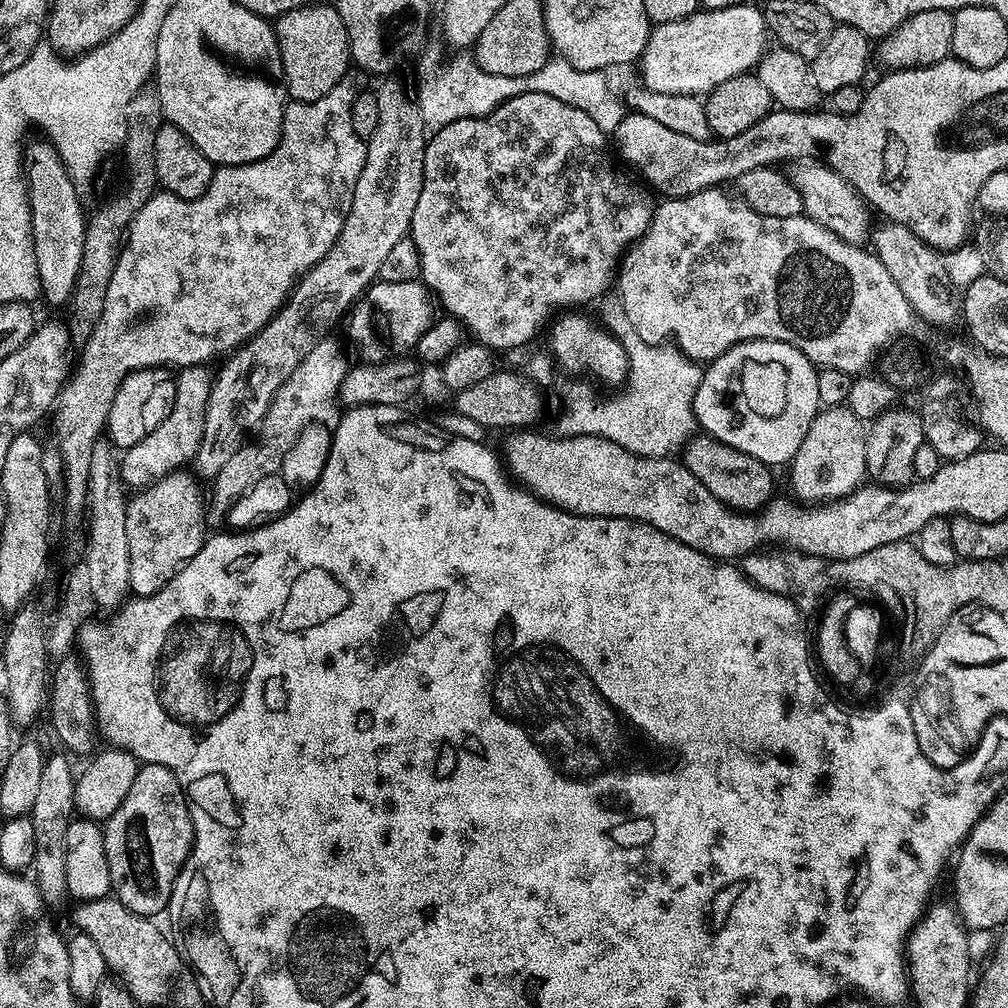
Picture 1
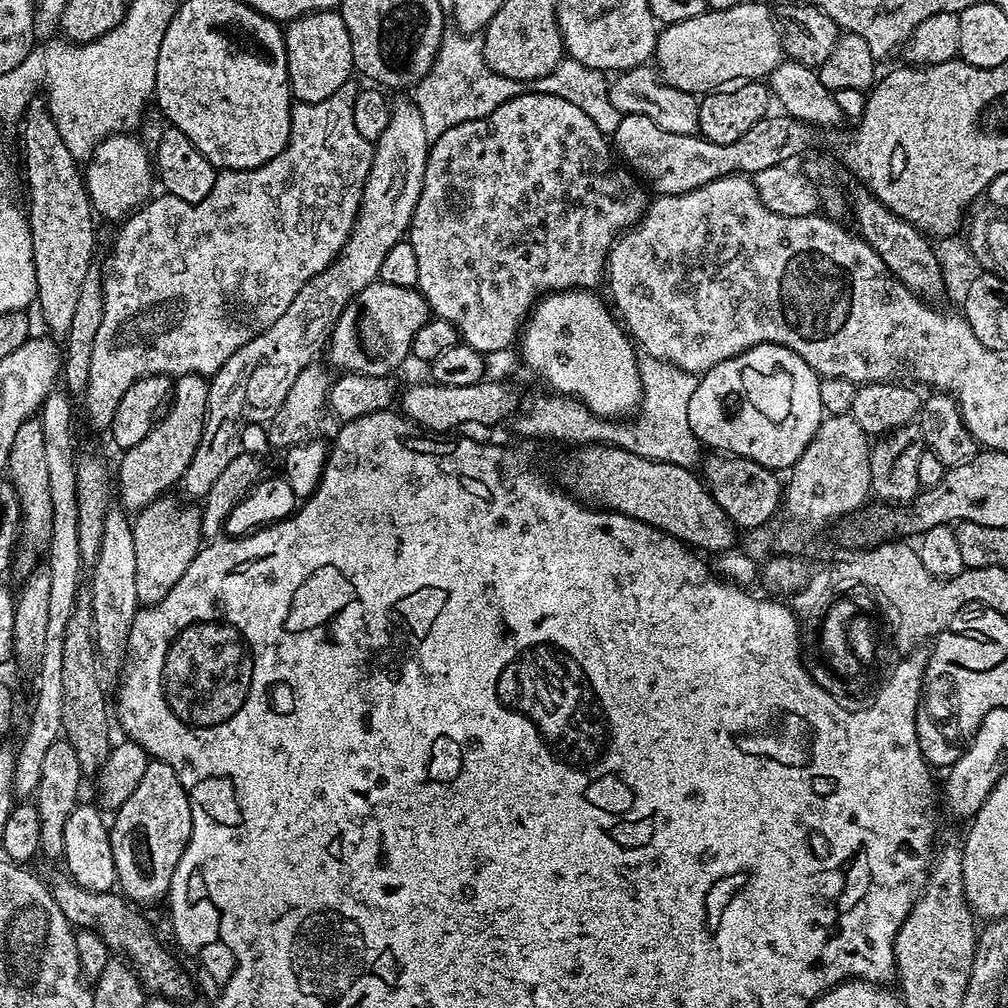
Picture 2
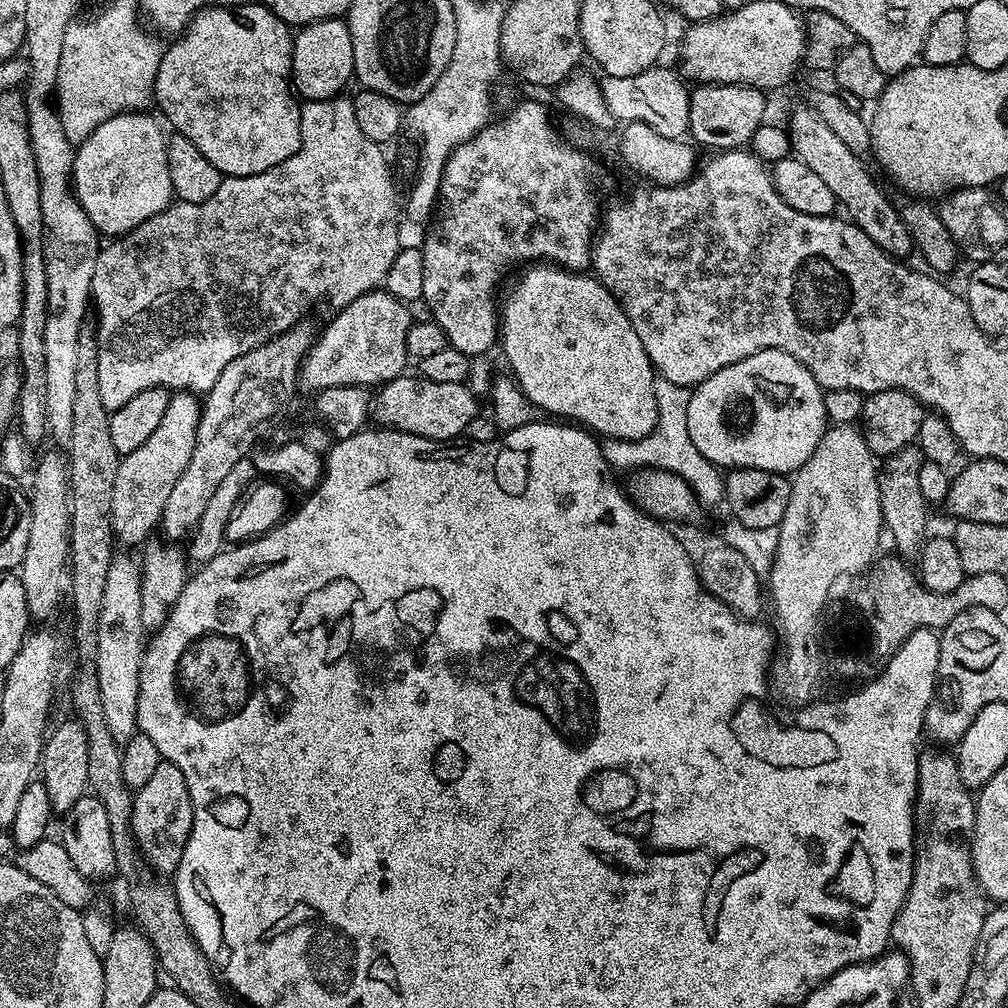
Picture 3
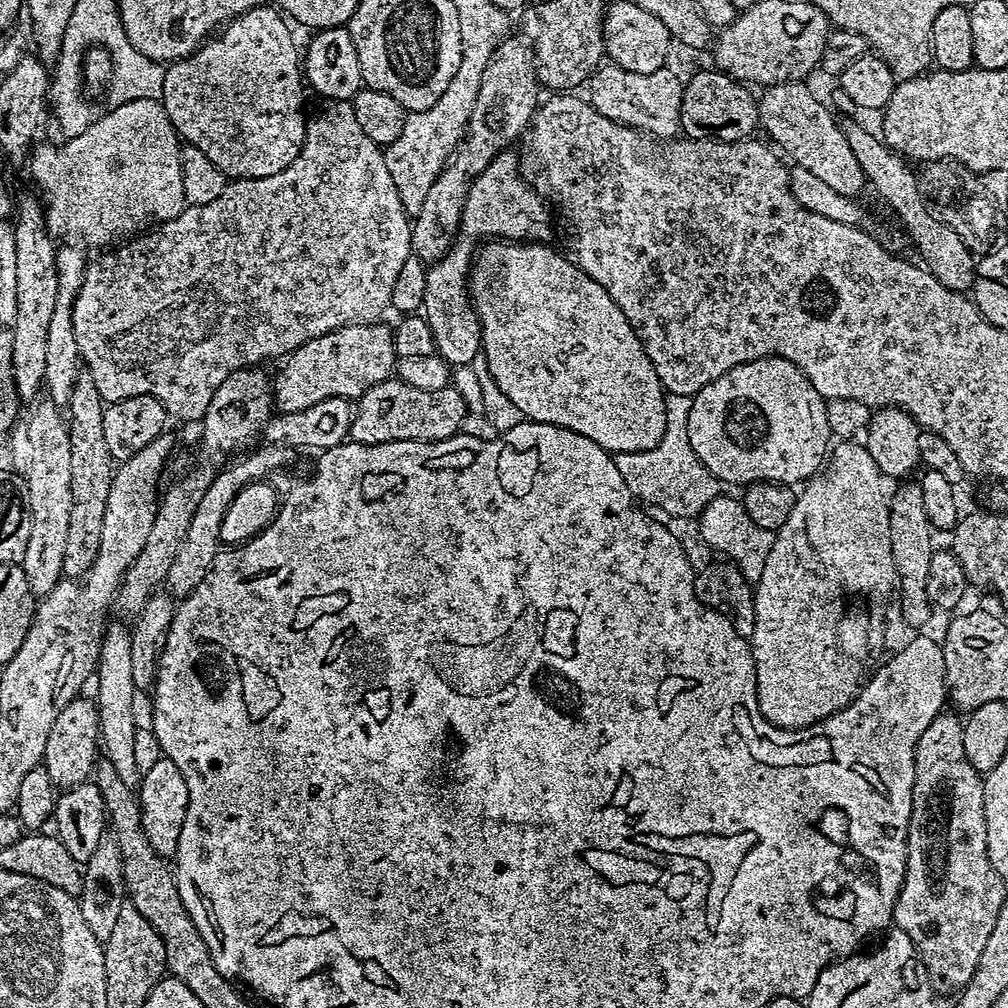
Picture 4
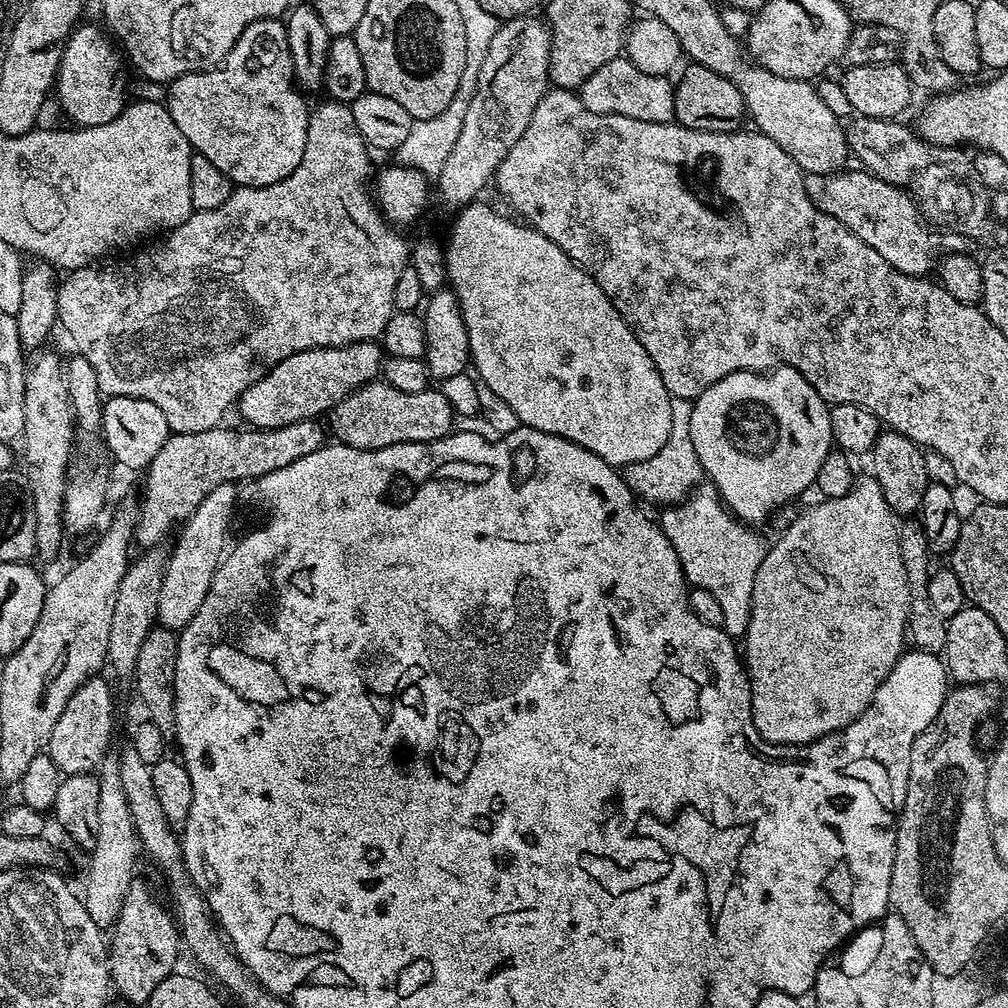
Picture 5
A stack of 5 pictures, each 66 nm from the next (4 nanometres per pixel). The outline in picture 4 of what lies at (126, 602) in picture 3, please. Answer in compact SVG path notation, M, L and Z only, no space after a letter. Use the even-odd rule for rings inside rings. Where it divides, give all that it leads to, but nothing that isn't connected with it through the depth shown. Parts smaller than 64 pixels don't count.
M109 623L104 630L100 647L99 667L95 671L95 679L100 679L94 699L100 711L100 735L102 737L103 755L111 761L114 770L122 774L122 782L136 790L140 787L142 773L136 757L136 696L138 689L134 686L134 673L130 654L132 650L132 634L129 625Z

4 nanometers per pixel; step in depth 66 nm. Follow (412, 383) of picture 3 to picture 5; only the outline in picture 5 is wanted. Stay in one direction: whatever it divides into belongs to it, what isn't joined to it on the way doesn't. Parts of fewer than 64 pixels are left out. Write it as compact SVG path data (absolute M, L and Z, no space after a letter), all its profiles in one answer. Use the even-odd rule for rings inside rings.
M373 382L370 384L364 384L356 391L351 392L350 395L341 400L330 413L330 419L332 419L332 428L330 424L330 432L332 432L337 441L342 444L348 444L351 448L361 448L362 450L374 450L375 448L385 448L386 446L394 446L395 444L428 444L431 440L441 440L442 437L449 435L453 431L454 425L452 425L452 418L454 419L454 411L450 402L444 397L440 390L429 390L427 392L419 392L418 394L406 394L406 390L398 390L394 386L383 382Z

